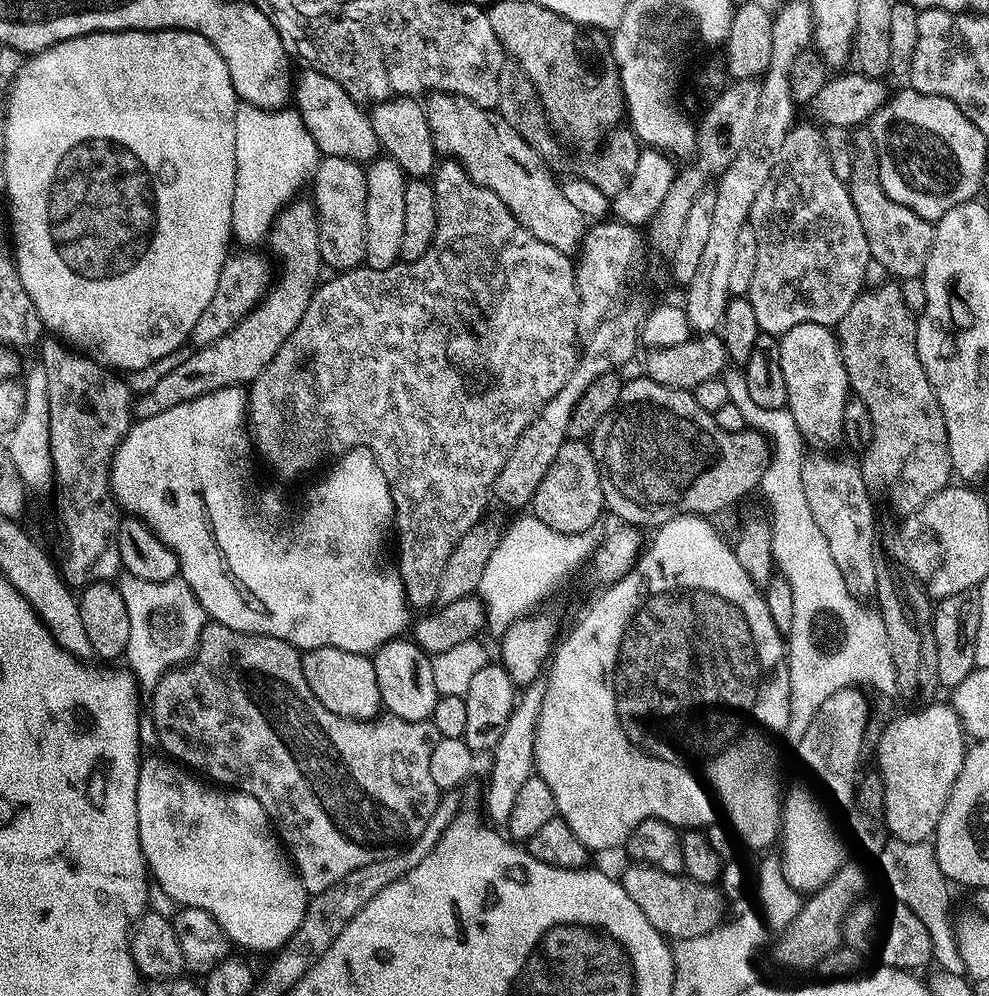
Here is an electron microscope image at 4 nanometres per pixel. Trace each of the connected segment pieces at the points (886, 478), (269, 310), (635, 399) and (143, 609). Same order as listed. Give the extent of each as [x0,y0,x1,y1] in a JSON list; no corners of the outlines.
[[834,282,954,514],[132,198,321,420],[598,378,772,526],[118,575,206,690]]

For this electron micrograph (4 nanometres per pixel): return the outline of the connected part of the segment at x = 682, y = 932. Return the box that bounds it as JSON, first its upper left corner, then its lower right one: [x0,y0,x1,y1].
[618,863,725,942]

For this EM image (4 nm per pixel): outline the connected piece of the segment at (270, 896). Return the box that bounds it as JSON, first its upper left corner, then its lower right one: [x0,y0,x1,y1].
[138,755,310,953]

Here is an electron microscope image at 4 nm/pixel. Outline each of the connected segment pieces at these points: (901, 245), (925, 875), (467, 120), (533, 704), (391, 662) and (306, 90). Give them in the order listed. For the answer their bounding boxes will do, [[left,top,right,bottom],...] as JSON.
[[846,126,936,281],[878,838,964,976],[423,92,586,254],[484,678,547,825],[372,638,440,722],[294,70,381,162]]

